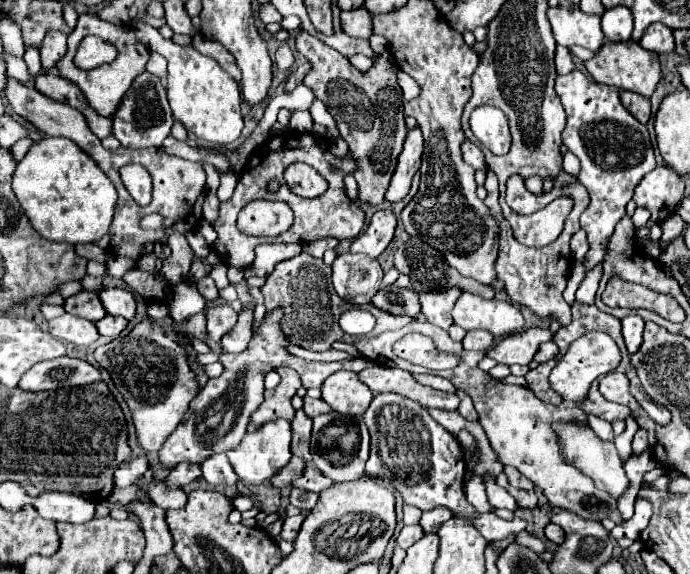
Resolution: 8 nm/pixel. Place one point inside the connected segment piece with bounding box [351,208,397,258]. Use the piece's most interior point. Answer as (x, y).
(379, 233)

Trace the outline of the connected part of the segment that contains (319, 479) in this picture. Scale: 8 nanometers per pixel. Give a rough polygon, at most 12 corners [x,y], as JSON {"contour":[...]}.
{"contour":[[307,464],[305,476],[293,480],[293,486],[321,492],[333,486],[329,478]]}

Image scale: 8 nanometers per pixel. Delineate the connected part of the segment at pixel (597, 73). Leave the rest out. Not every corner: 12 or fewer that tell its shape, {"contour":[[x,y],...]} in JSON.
{"contour":[[605,42],[585,62],[595,82],[651,96],[657,54],[639,42]]}

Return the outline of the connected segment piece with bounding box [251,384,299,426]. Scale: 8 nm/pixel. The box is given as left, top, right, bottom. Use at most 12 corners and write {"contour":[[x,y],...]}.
{"contour":[[299,388],[265,390],[265,400],[251,422],[261,426],[275,418],[293,420],[291,396]]}

